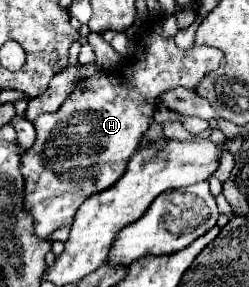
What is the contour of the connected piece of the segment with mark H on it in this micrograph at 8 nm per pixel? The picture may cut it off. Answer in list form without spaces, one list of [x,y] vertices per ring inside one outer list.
[[[162,16],[152,20],[152,24],[142,32],[136,44],[138,46],[130,62],[124,64],[118,72],[100,70],[86,80],[80,80],[54,114],[40,114],[38,118],[32,120],[32,124],[36,126],[36,142],[30,150],[22,154],[20,170],[26,182],[24,204],[28,204],[26,208],[34,216],[34,230],[40,238],[48,238],[54,230],[70,226],[78,206],[86,198],[104,192],[122,178],[130,156],[140,148],[140,140],[146,134],[150,122],[154,120],[154,110],[164,92],[178,86],[186,90],[196,90],[206,72],[216,70],[222,60],[222,52],[218,48],[208,46],[190,46],[188,50],[178,48],[174,38],[166,38],[162,34]]]

